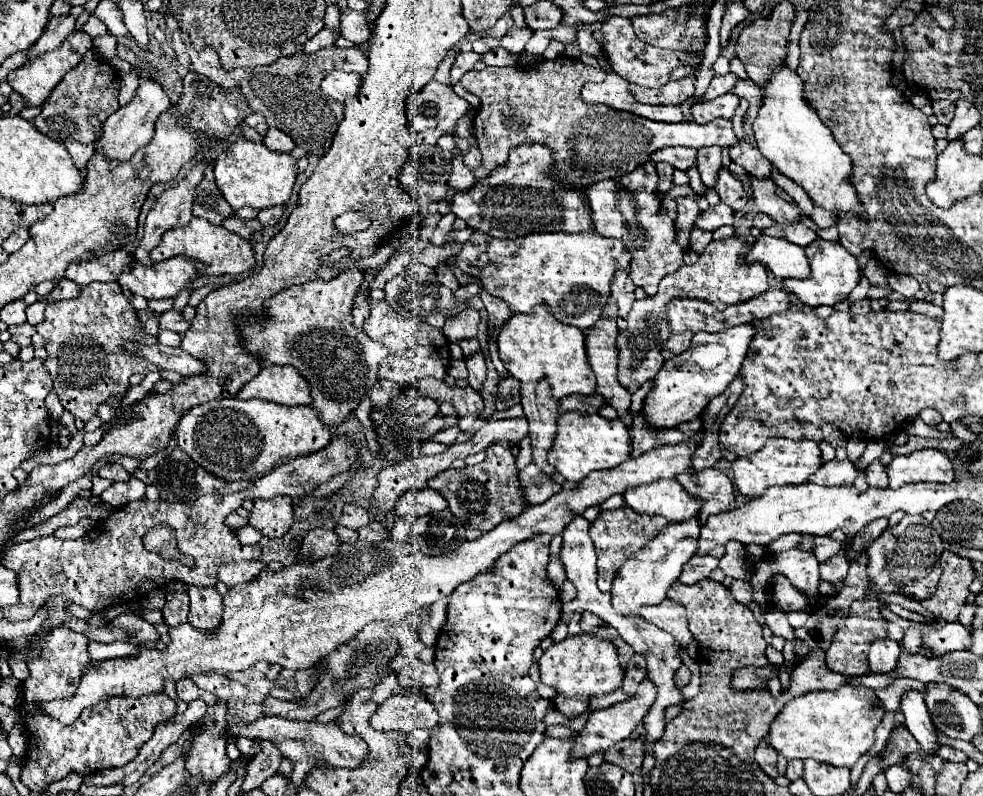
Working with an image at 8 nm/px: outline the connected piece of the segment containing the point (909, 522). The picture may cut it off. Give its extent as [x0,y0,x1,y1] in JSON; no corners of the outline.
[867,515,943,599]

